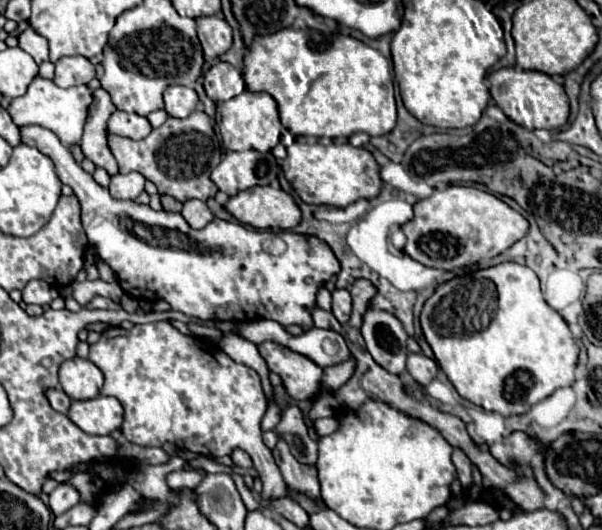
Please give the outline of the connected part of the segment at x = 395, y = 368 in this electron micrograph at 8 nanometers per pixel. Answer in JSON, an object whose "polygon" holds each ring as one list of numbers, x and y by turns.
{"polygon":[[369,309,363,319,363,337,367,343,367,351,385,371,401,375,405,371,407,361,407,333,401,321,379,309]]}

